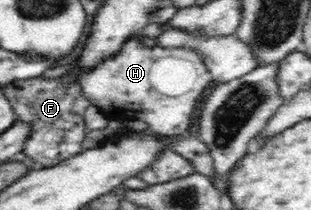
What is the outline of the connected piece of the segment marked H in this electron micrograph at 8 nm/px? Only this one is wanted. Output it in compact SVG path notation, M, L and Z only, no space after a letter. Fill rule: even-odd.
M152 21L143 31L133 35L125 43L125 49L83 75L81 90L95 107L103 109L109 120L115 119L115 115L122 121L139 119L156 133L180 135L189 128L201 93L214 79L196 51L186 47L144 46L141 37L156 39L159 29L159 24Z

